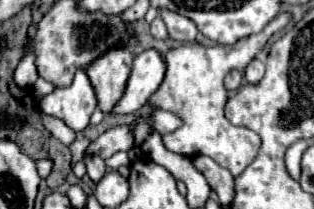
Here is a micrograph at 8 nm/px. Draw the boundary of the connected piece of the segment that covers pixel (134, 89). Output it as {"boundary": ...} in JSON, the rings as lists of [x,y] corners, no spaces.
{"boundary":[[[157,48],[143,50],[139,56],[135,56],[127,90],[123,94],[123,100],[119,100],[119,104],[115,106],[115,114],[131,114],[139,110],[161,86],[165,70],[165,58]]]}

